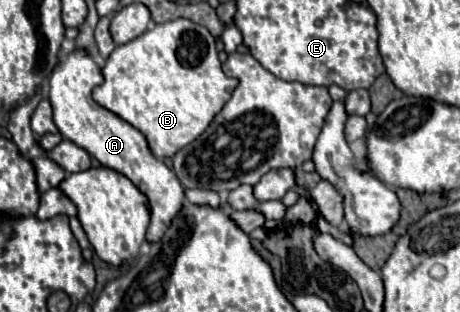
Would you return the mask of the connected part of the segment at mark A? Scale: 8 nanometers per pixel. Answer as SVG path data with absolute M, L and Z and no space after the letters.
M74 49L66 55L64 61L58 61L48 79L48 99L54 111L54 123L62 137L88 151L104 167L126 175L148 197L152 221L146 239L152 243L164 235L164 229L168 229L168 221L172 221L172 217L180 211L180 205L184 201L184 187L176 179L174 171L164 161L152 155L146 137L136 127L132 127L118 115L112 115L108 109L100 107L92 99L92 89L102 81L102 69L86 49Z

